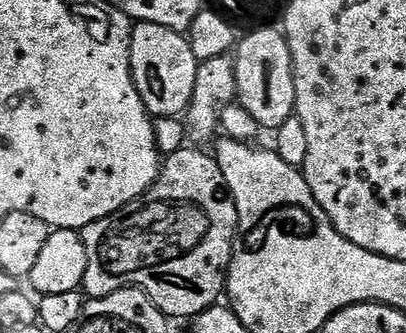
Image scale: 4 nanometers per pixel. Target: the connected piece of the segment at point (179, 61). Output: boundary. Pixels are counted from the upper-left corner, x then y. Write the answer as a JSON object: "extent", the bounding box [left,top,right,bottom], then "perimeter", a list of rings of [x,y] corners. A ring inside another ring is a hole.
{"extent":[130,22,198,117],"perimeter":[[[135,22],[130,32],[130,72],[134,75],[134,84],[144,101],[147,111],[154,117],[178,117],[185,112],[192,101],[196,89],[196,69],[198,58],[192,53],[189,38],[183,32],[173,31],[164,25]]]}

